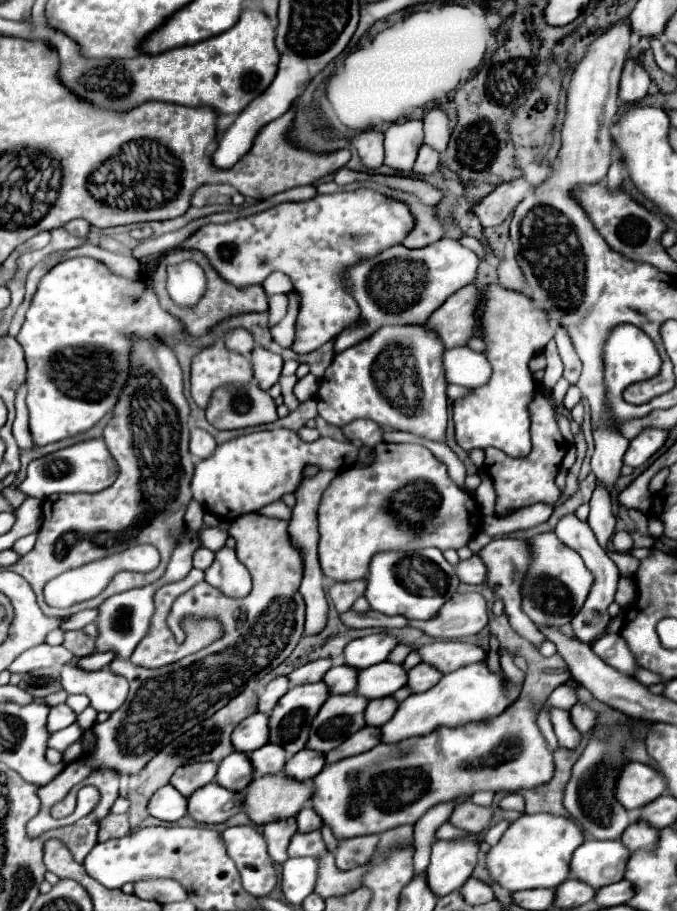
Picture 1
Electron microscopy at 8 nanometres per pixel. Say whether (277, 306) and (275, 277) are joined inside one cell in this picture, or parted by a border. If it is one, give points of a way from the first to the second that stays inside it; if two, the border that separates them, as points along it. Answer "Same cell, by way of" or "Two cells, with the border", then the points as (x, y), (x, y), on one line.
Two cells, with the border (267, 296), (274, 296), (274, 294), (287, 295)

